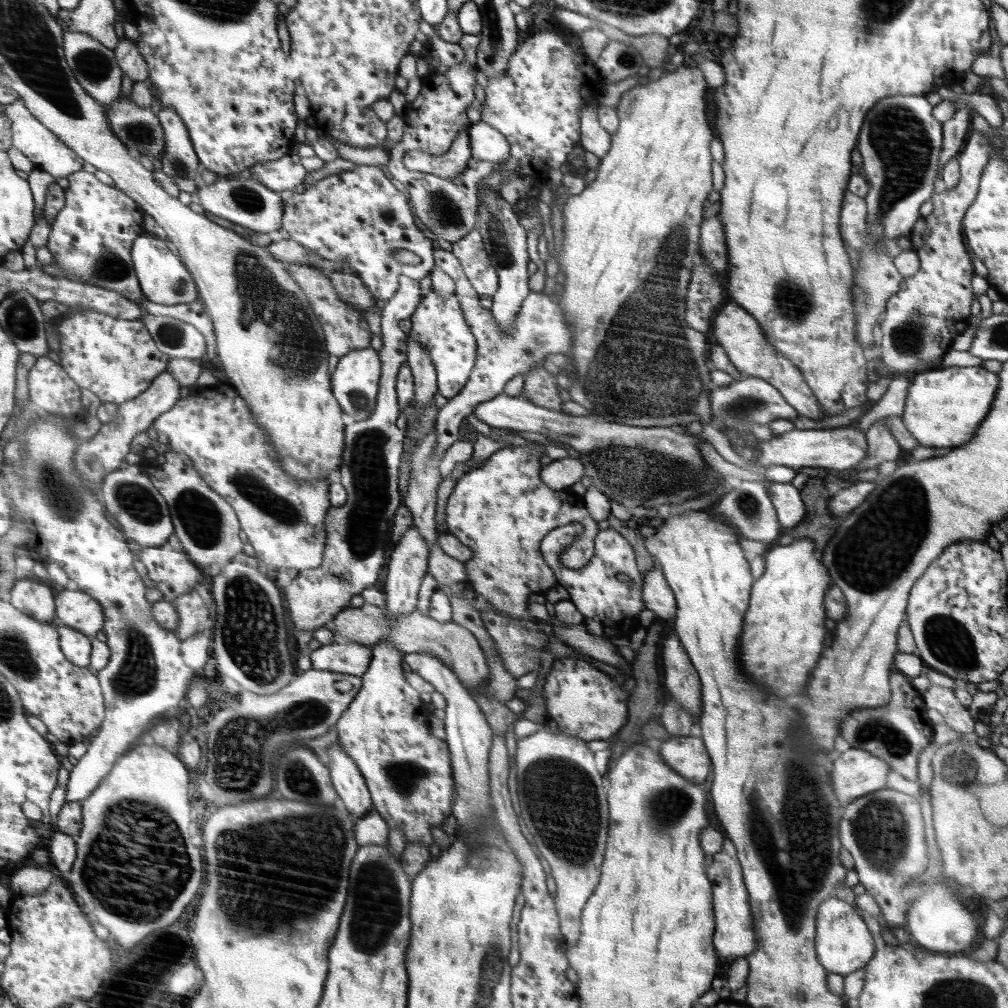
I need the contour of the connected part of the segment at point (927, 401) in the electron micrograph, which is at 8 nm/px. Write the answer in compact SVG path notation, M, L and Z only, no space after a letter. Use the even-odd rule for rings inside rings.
M984 366L933 367L912 379L900 418L920 446L947 447L968 443L976 438L974 433L993 410L999 384L999 373L990 372Z

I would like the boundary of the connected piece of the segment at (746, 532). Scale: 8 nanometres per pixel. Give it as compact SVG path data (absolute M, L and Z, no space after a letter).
M772 480L742 481L739 488L726 492L718 504L718 510L724 516L724 520L730 523L732 528L736 528L743 539L760 541L769 547L775 545L784 530L770 497L770 486Z

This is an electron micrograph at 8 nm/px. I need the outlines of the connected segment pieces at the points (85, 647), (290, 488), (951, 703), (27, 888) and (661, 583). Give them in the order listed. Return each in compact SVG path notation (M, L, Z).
M66 624L61 625L61 635L67 657L78 666L90 668L93 662L94 638Z
M232 386L203 387L193 396L180 400L172 411L160 416L153 427L162 440L168 442L174 452L184 452L198 469L208 484L230 501L238 513L242 532L246 534L255 550L255 557L272 568L296 568L299 571L316 569L321 566L327 546L328 532L325 519L332 508L330 486L341 479L339 471L334 471L326 480L301 480L290 476L282 466L281 454L273 447L269 434L262 429L257 416L250 409L249 402L234 392Z
M931 683L925 691L925 707L940 712L946 726L961 733L974 731L975 721L969 709L957 699L953 689Z
M25 866L13 874L11 884L15 896L42 895L52 887L55 867Z
M658 564L645 574L642 592L646 608L652 610L656 618L666 620L675 618L677 612L676 594L670 588Z

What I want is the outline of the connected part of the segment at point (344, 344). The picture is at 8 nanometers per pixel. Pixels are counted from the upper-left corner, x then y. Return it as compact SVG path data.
M290 263L290 272L294 272L292 277L304 289L305 295L312 303L312 307L316 315L319 317L323 325L325 340L328 344L329 354L334 354L339 358L348 355L350 350L358 350L368 348L370 342L370 328L366 324L366 320L362 318L362 314L356 312L356 307L348 304L338 296L337 289L332 281L321 273L316 266L306 266L306 264Z

